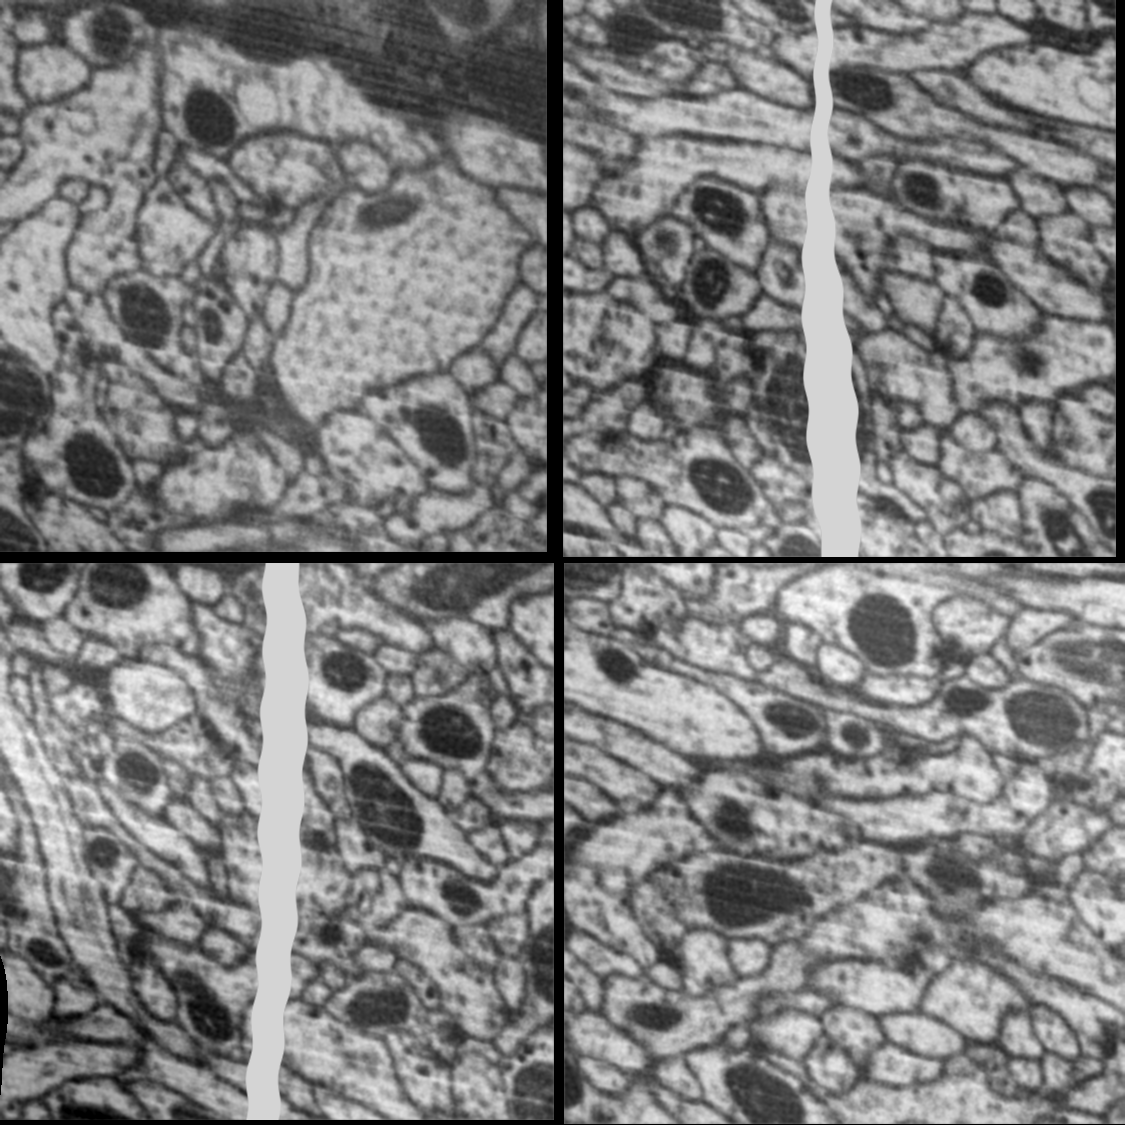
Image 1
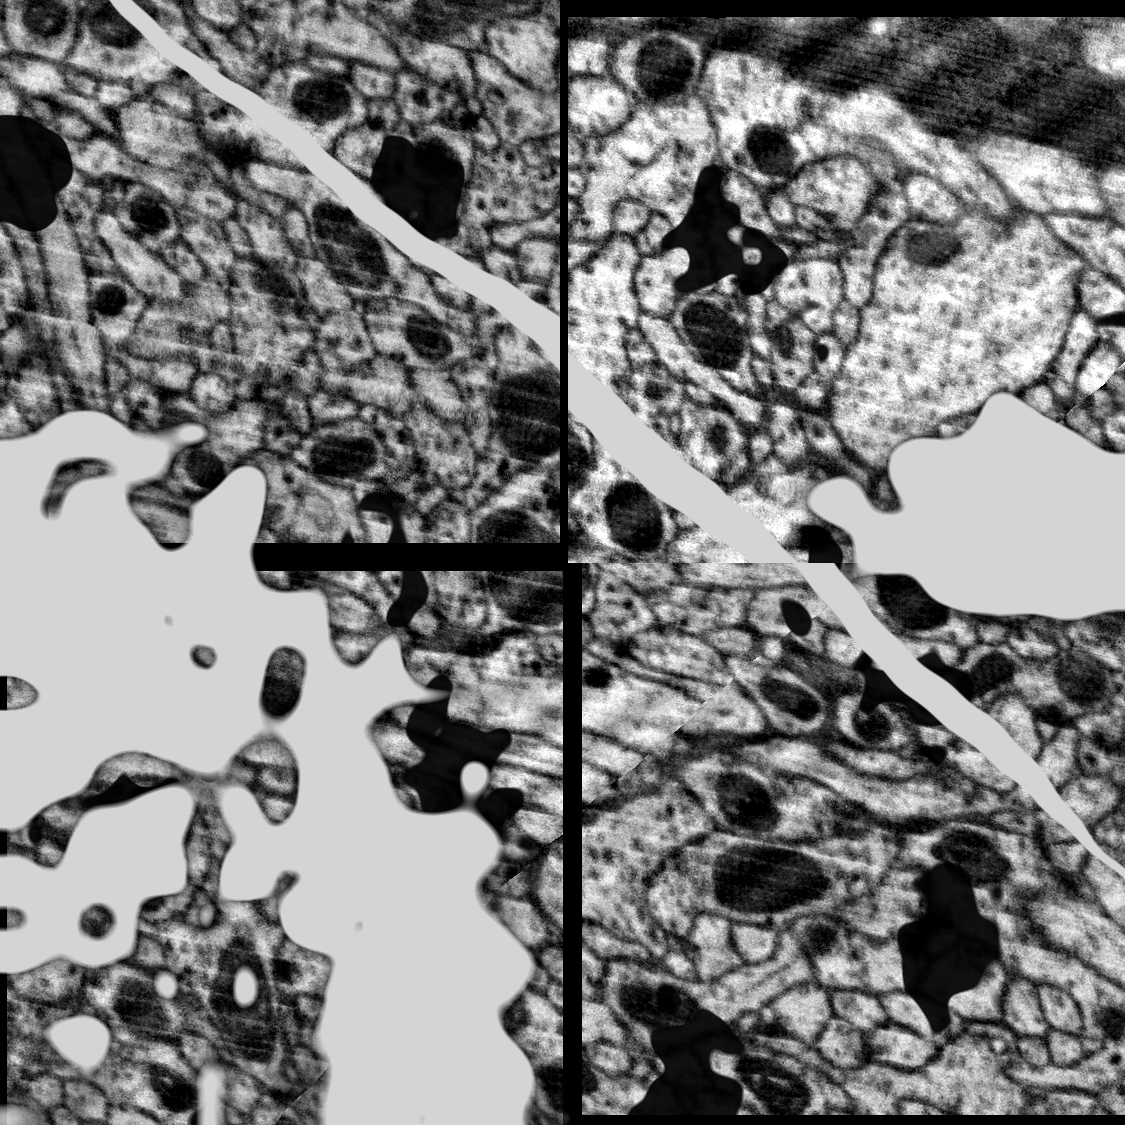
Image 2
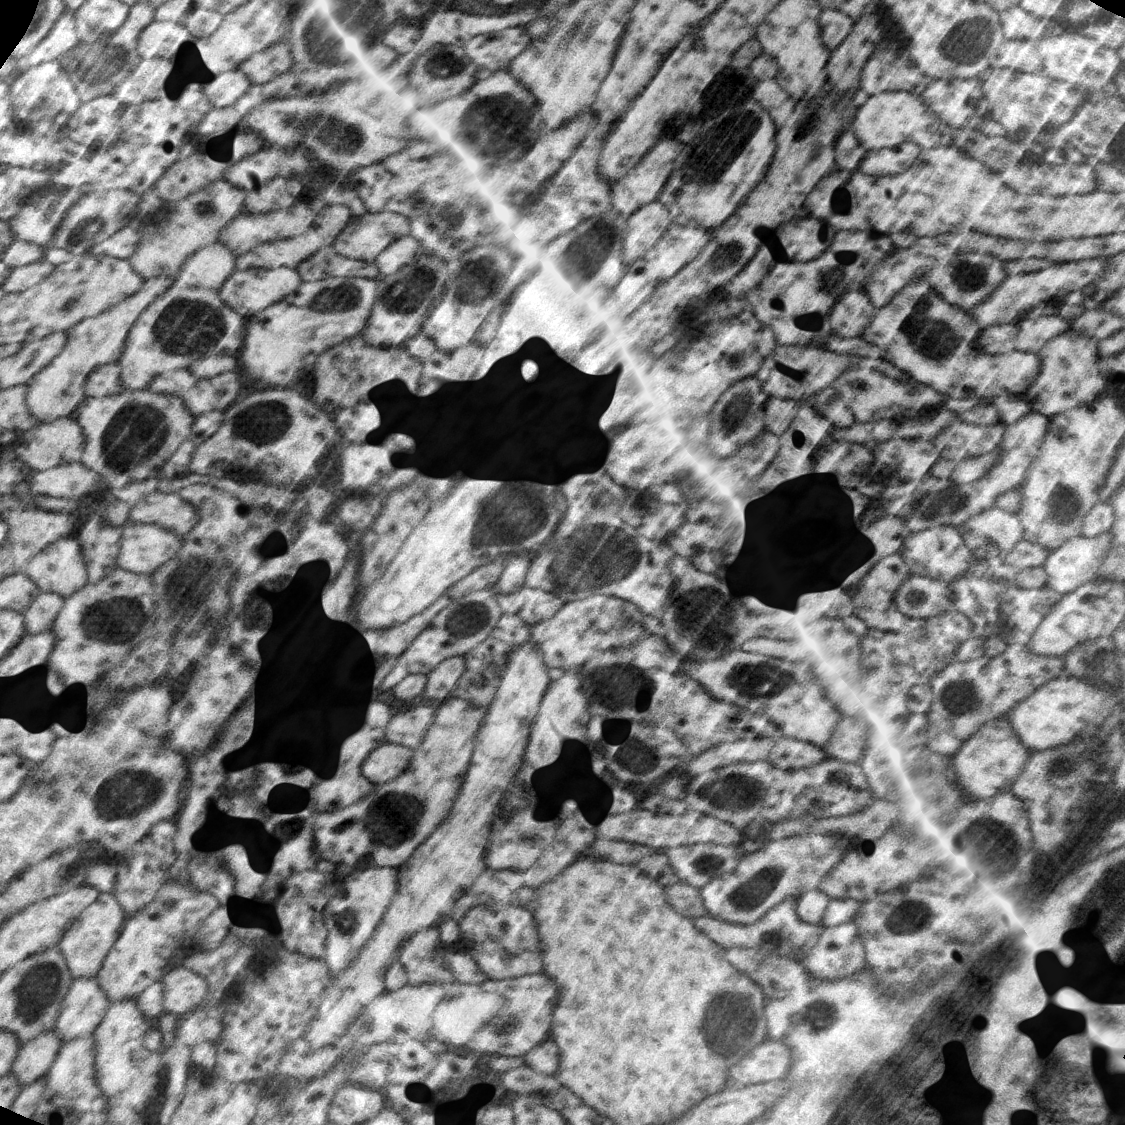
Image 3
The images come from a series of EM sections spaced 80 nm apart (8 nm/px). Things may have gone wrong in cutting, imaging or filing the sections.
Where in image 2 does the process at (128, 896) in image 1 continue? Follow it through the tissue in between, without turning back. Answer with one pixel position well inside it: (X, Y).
(165, 332)

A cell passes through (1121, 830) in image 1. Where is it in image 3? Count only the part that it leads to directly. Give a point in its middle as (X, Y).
(86, 944)

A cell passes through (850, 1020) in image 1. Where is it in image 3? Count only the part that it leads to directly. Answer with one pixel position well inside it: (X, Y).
(39, 617)

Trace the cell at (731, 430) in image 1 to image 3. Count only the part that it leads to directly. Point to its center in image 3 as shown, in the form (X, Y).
(273, 62)

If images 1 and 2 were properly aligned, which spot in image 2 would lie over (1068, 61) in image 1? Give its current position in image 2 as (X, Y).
(472, 667)

